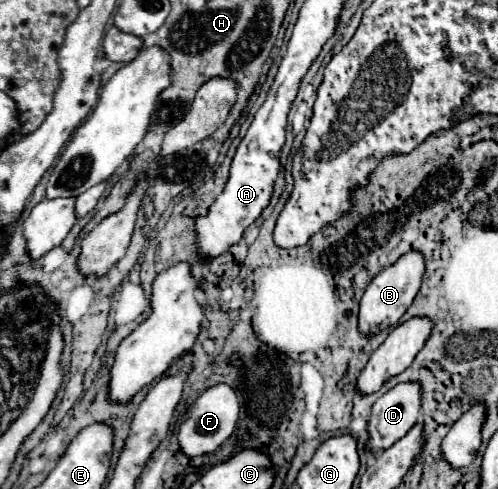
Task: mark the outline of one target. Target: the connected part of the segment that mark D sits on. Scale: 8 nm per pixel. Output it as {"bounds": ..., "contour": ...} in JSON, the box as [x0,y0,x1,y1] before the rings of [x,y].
{"bounds":[368,383,420,453],"contour":[[[398,383],[382,395],[370,411],[368,419],[368,453],[378,453],[402,439],[420,417],[420,385]]]}

